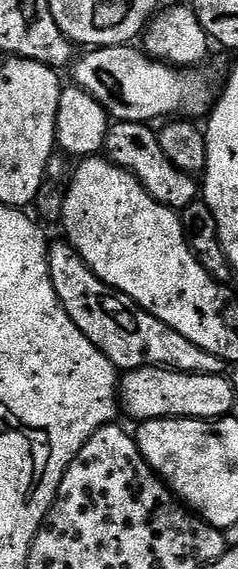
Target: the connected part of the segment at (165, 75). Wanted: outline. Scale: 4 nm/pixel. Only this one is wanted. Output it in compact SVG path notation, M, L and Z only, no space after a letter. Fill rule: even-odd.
M135 45L97 47L83 54L73 63L74 86L89 93L89 97L100 103L115 121L151 125L154 119L164 117L203 117L210 112L217 98L216 92L211 92L211 83L203 69L170 67L168 63L152 59Z

